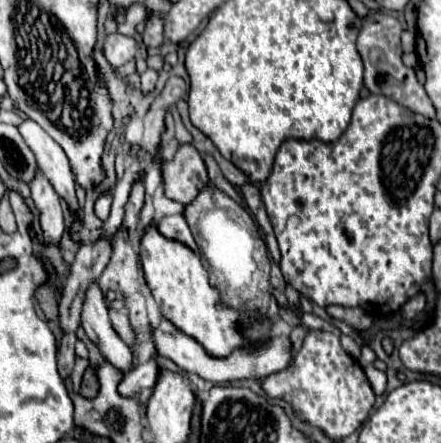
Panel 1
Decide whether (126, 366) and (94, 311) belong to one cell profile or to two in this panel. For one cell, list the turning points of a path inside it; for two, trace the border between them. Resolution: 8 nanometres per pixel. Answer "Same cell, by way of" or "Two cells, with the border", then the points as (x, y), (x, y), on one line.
Same cell, by way of (105, 338)

